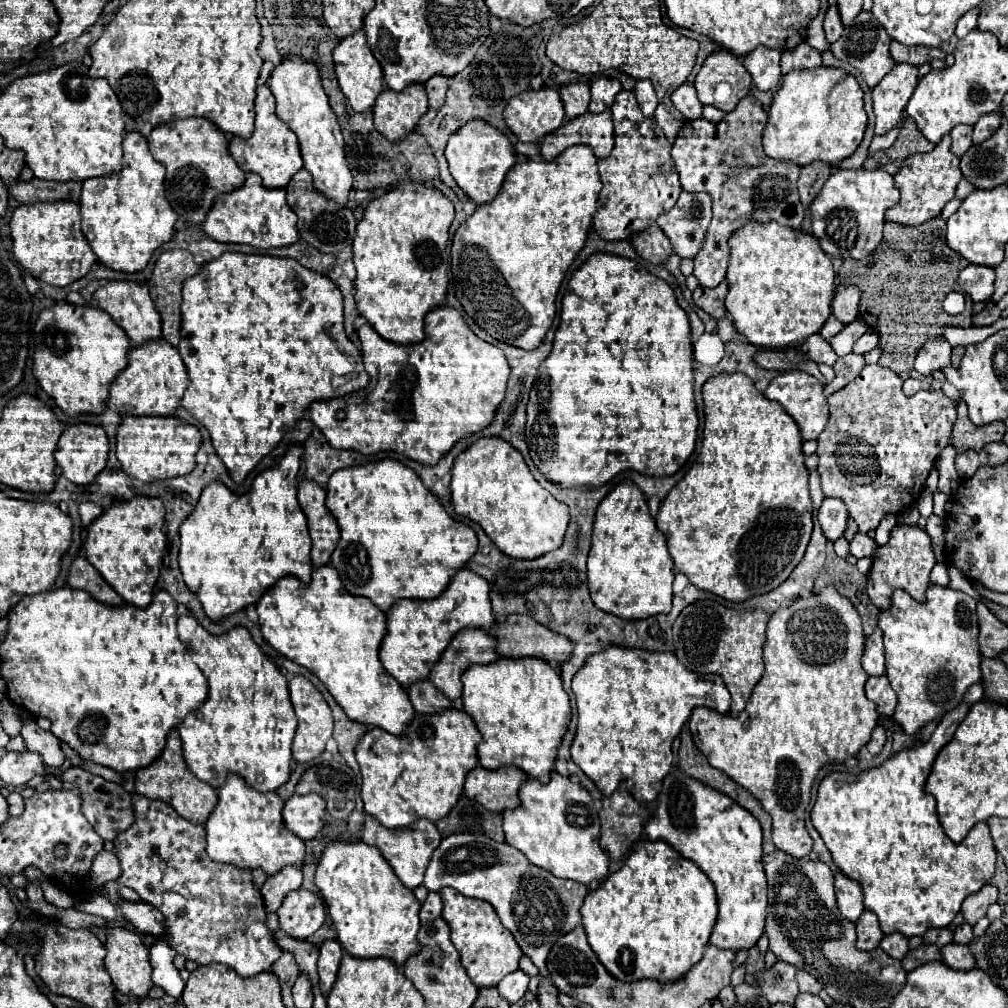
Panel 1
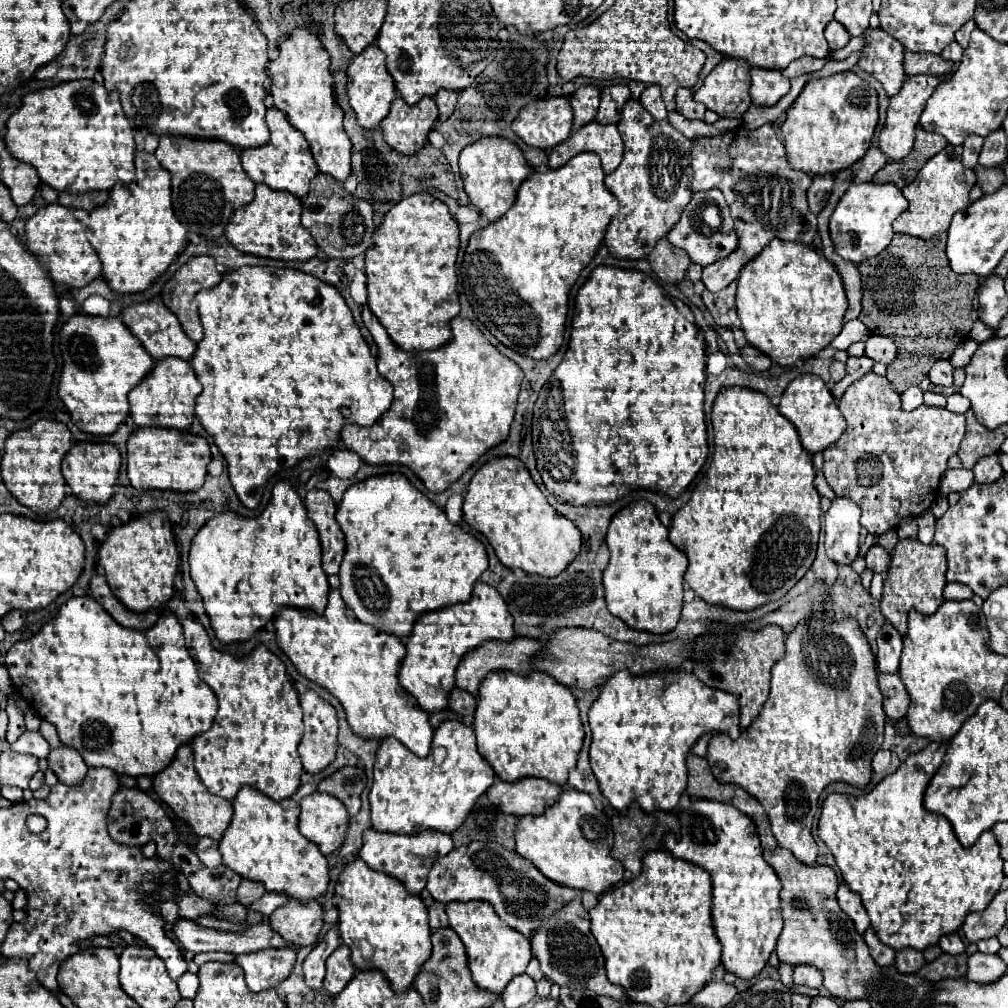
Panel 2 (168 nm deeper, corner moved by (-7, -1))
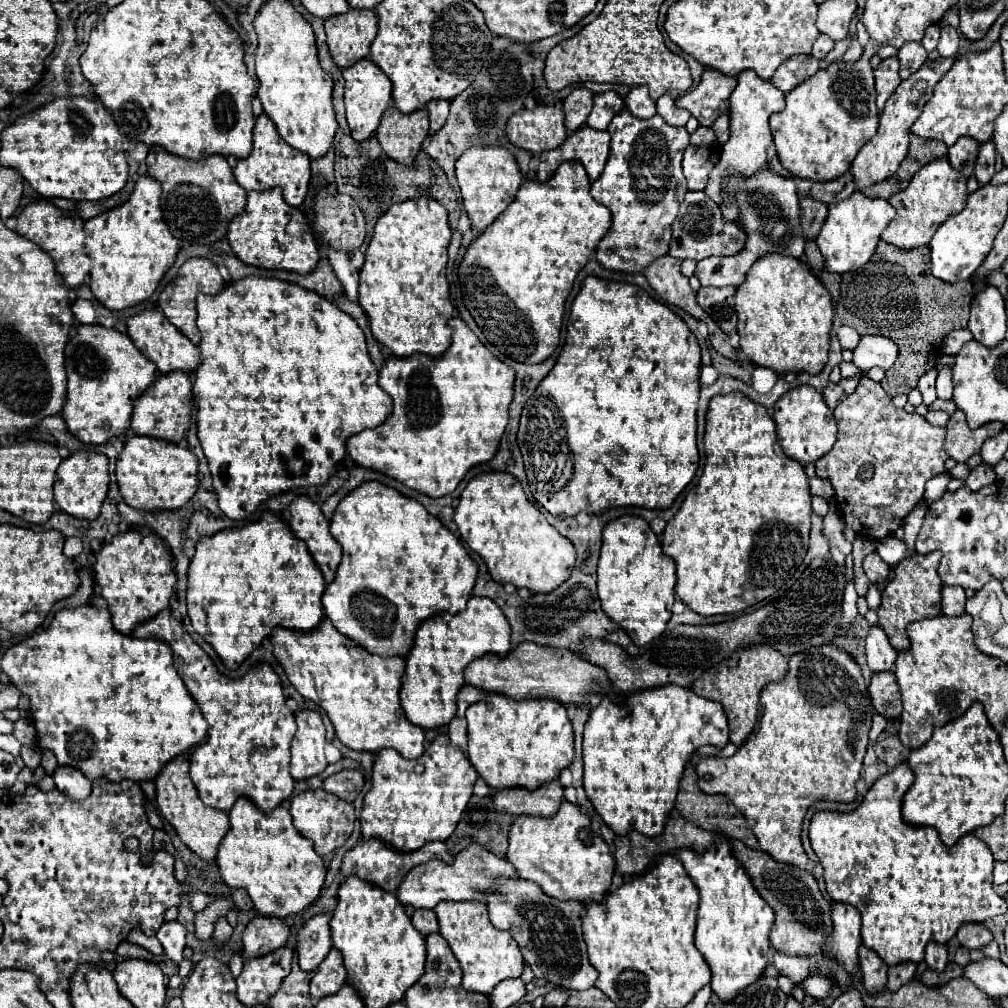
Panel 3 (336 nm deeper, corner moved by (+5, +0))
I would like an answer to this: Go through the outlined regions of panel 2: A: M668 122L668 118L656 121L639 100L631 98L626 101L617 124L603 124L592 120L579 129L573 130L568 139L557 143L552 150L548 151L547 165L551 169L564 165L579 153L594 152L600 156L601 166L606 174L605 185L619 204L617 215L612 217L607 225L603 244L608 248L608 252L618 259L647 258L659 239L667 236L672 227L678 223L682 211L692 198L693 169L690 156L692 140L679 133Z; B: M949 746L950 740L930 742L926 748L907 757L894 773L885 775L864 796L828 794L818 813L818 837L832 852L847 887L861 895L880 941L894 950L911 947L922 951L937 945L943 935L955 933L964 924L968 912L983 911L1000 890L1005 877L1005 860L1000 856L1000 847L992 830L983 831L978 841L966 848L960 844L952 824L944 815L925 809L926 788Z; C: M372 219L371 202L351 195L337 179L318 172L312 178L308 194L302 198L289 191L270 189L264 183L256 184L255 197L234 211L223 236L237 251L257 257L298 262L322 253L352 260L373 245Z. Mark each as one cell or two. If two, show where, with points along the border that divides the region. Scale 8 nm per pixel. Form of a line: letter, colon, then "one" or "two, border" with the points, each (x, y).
A: two, border (617, 124), (617, 130), (623, 142), (622, 158), (616, 168), (606, 174)
B: one
C: two, border (300, 198), (300, 222), (315, 241), (319, 252)

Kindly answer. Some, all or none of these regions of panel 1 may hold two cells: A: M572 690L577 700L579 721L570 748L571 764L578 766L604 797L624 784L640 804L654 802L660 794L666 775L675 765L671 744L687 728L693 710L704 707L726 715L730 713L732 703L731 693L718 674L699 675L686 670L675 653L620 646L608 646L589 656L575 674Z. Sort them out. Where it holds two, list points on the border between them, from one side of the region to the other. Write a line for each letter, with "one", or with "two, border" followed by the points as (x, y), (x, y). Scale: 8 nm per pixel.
A: one

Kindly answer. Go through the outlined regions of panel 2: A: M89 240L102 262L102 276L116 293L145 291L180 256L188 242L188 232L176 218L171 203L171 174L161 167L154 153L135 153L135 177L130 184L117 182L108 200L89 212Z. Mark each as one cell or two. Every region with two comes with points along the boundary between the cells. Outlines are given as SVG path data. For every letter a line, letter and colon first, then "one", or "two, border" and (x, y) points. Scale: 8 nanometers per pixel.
A: one

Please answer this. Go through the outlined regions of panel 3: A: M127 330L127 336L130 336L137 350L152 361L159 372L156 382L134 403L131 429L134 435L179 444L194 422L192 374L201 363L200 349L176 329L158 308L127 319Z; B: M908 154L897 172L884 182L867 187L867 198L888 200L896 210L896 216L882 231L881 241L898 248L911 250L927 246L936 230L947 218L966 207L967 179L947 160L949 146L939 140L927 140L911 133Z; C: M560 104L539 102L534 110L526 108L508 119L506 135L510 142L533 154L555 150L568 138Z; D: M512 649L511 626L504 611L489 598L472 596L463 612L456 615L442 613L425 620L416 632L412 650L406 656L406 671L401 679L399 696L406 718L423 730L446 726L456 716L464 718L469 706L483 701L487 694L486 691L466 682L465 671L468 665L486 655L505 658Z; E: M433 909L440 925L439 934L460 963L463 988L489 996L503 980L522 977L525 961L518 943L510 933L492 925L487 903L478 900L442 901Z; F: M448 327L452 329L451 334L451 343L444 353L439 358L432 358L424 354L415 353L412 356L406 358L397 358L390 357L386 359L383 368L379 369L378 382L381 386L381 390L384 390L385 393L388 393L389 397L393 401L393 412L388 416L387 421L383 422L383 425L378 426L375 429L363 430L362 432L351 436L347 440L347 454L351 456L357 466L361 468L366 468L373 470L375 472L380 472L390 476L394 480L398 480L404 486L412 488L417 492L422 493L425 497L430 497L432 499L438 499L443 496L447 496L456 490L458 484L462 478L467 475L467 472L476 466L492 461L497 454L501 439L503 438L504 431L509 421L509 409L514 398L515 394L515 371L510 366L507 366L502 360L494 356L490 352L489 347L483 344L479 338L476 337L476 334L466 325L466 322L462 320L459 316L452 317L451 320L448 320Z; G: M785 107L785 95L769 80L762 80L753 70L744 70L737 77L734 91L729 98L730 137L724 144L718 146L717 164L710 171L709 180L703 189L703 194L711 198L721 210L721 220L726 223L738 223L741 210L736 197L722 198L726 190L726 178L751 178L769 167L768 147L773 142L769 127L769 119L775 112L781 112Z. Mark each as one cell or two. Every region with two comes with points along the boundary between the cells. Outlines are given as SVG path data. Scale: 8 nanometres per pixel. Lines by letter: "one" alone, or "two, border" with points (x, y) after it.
A: two, border (191, 374), (175, 370), (159, 375)
B: two, border (946, 157), (938, 157), (924, 165), (901, 191), (894, 193), (888, 200)
C: one
D: two, border (466, 682), (456, 694), (457, 715)
E: one
F: one
G: one

